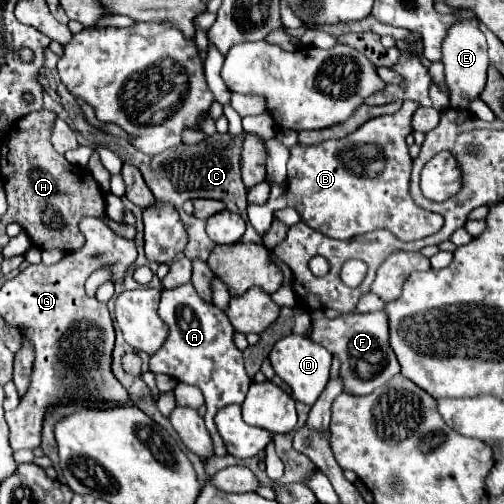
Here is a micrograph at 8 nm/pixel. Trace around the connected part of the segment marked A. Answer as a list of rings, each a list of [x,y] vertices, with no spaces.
[[[183,284],[173,290],[163,290],[159,316],[169,326],[169,338],[161,346],[161,350],[149,358],[149,370],[153,374],[167,374],[177,382],[193,384],[203,392],[207,406],[205,426],[211,434],[215,454],[227,456],[227,450],[215,428],[213,418],[217,410],[221,410],[223,406],[243,404],[247,388],[251,384],[251,378],[247,376],[243,366],[243,354],[233,344],[233,326],[219,308],[197,296],[193,284]]]

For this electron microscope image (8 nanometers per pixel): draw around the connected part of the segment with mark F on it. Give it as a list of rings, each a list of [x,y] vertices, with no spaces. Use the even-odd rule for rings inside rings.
[[[369,293],[360,299],[356,312],[342,314],[333,320],[325,318],[321,312],[311,312],[313,342],[325,346],[333,356],[339,358],[339,376],[343,382],[343,392],[347,394],[371,394],[375,388],[379,388],[399,372],[399,362],[389,348],[387,316],[385,312],[374,312],[383,310],[384,306],[385,303],[377,295]]]

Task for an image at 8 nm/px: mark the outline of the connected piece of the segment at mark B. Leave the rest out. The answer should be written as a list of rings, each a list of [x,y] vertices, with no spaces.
[[[403,102],[397,114],[373,118],[351,136],[315,146],[295,144],[291,148],[287,202],[301,214],[307,226],[337,240],[351,240],[359,234],[385,228],[403,242],[431,236],[443,226],[443,216],[417,208],[409,194],[413,160],[405,138],[413,132],[411,116],[417,108],[417,102]]]

